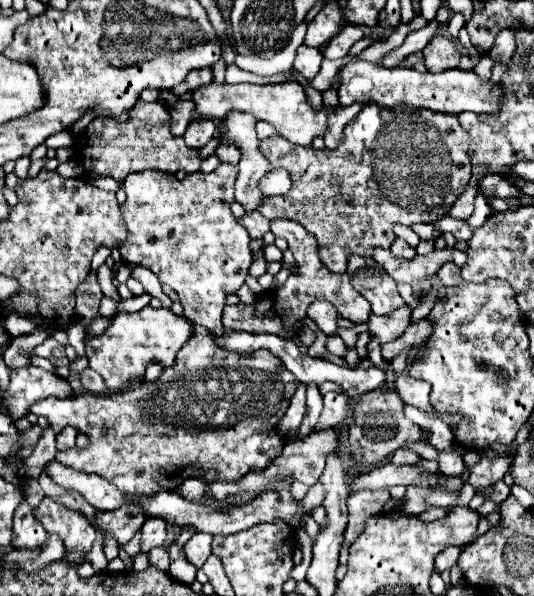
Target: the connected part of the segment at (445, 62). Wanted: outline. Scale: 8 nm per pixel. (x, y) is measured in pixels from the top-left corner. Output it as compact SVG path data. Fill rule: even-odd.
M437 34L433 36L433 40L427 44L427 48L423 50L425 54L425 64L429 68L429 72L441 72L441 70L447 70L447 68L455 68L457 62L455 62L455 46L449 38ZM451 50L453 50L453 60L451 58Z

